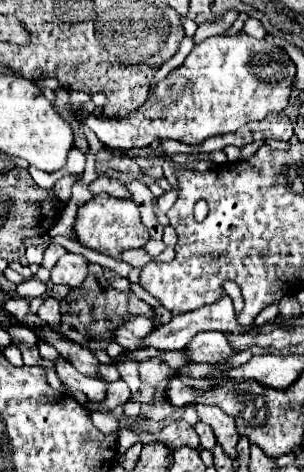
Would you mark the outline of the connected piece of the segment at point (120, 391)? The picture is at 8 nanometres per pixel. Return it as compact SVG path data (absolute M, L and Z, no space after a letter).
M117 380L117 382L111 382L109 384L109 392L107 392L107 400L105 402L101 402L99 406L93 406L93 404L85 402L85 406L91 412L95 412L95 410L113 410L117 406L123 406L129 398L131 398L131 390L125 384L125 380Z

